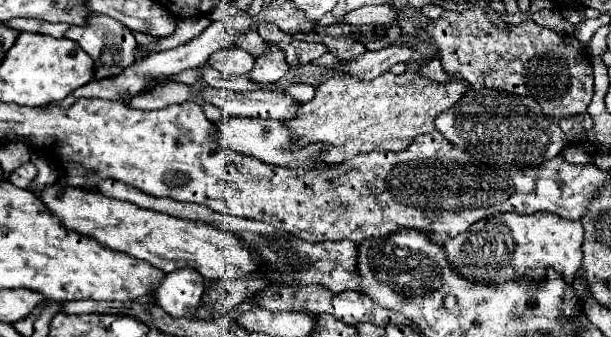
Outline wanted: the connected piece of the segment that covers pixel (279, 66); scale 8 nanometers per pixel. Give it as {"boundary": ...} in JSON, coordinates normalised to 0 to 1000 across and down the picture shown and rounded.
{"boundary":[[[442,134],[442,151],[429,163],[429,175],[419,175],[419,199],[409,211],[409,234],[419,252],[442,258],[458,240],[471,205],[475,193],[465,175],[465,151],[452,134]]]}

